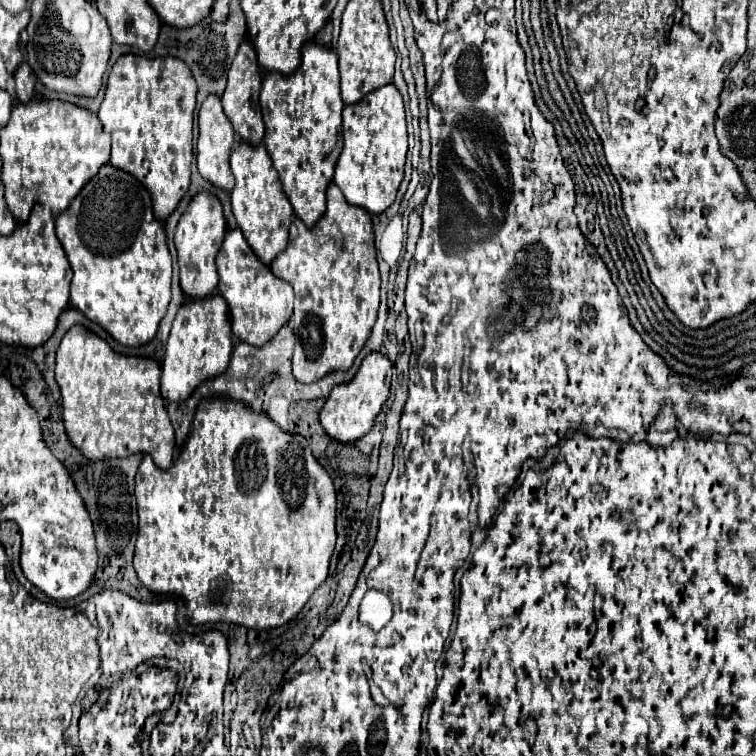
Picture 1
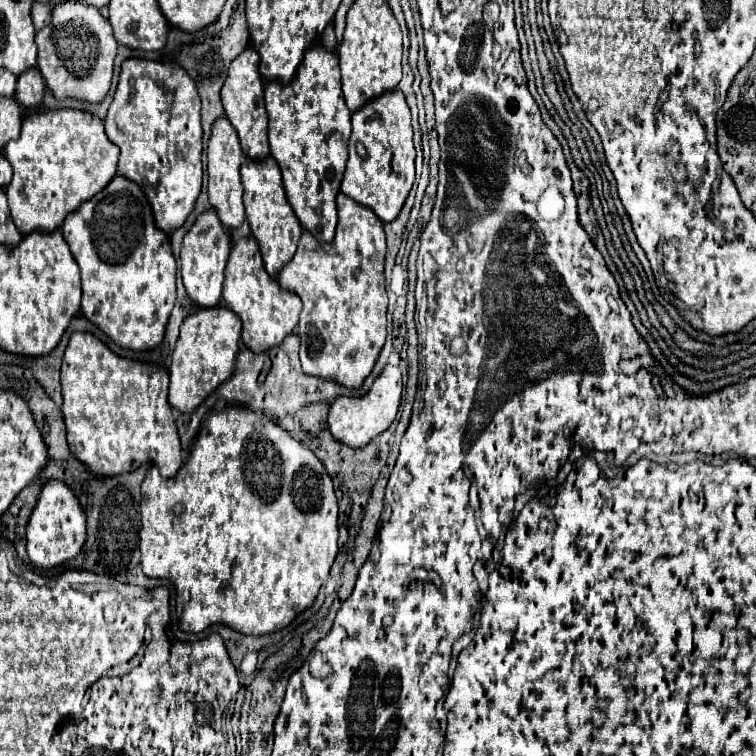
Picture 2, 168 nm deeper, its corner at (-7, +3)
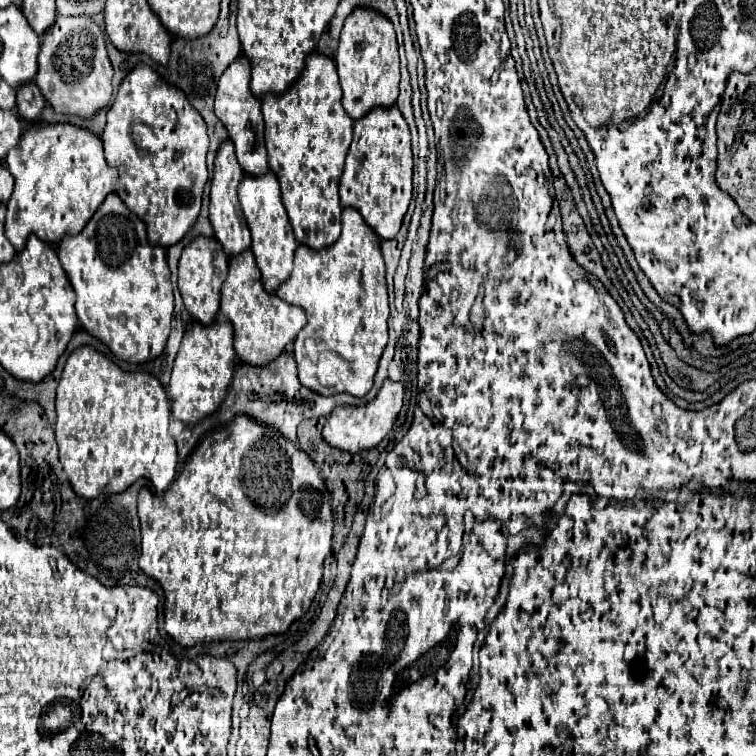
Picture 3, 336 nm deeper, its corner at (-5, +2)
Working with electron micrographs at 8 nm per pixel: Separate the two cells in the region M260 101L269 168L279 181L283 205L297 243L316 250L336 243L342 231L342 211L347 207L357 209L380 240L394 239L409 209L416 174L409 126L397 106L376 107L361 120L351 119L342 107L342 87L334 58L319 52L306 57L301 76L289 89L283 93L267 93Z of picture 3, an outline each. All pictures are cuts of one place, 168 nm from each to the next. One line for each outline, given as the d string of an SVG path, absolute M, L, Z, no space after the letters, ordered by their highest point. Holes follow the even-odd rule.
M311 53L306 57L301 76L289 89L283 93L267 93L260 101L269 168L279 181L283 205L297 243L316 250L333 245L342 231L344 207L340 203L339 180L354 135L354 119L342 107L342 87L334 58Z
M397 106L391 108L376 107L366 113L365 117L361 117L361 120L354 120L353 130L354 135L339 180L340 203L344 208L357 209L380 240L394 239L399 233L405 213L409 209L413 195L413 177L416 174L409 126Z

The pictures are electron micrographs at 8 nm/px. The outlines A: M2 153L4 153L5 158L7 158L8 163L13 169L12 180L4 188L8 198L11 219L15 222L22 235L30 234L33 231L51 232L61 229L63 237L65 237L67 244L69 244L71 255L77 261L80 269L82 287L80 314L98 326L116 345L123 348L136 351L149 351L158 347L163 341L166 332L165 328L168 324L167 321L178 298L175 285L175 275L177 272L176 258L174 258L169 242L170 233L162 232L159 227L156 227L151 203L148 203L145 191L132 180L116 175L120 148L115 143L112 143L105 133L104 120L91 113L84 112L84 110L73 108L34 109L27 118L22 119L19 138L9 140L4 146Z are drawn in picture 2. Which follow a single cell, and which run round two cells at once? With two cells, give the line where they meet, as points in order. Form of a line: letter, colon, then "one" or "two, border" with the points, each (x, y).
A: two, border (115, 174), (102, 188), (74, 209), (62, 221), (59, 226), (60, 228)

